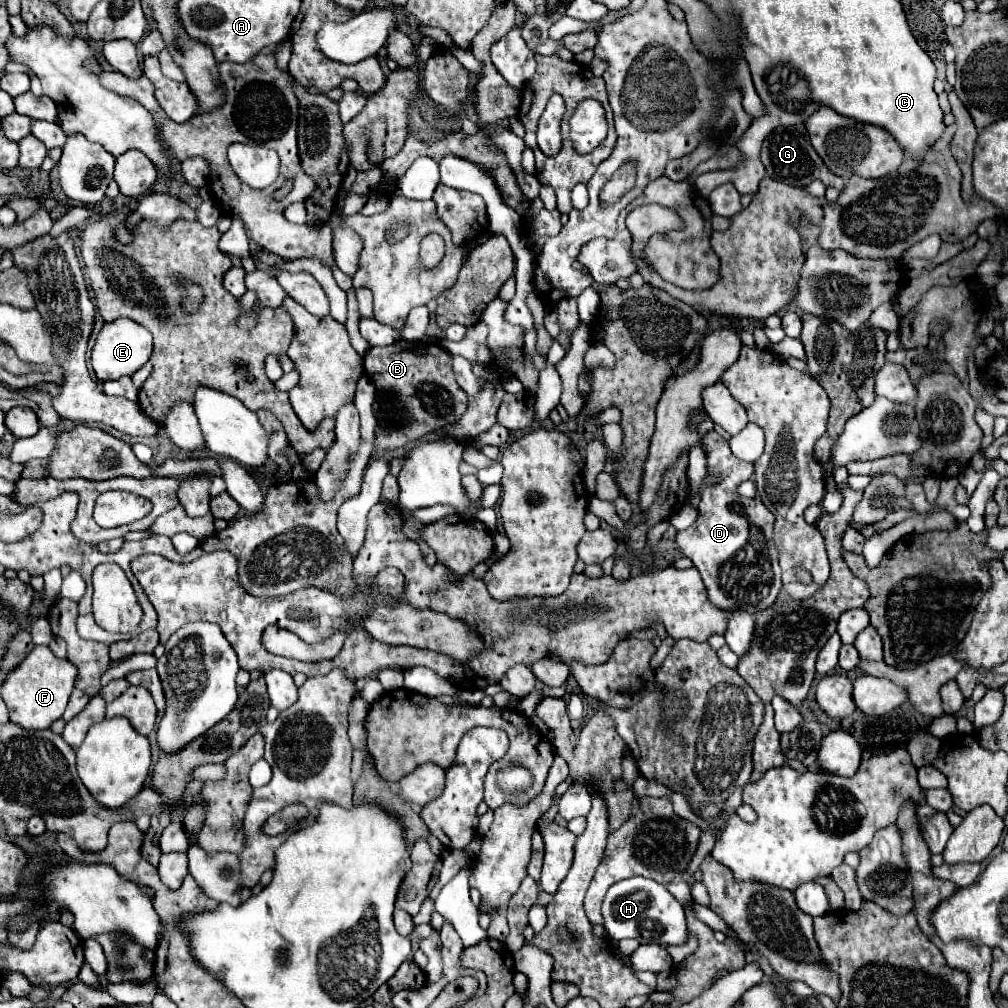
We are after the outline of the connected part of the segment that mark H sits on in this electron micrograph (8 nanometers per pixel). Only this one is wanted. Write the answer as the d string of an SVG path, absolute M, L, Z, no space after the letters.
M630 877L614 883L602 903L604 929L616 941L634 937L640 943L658 943L658 945L684 945L688 941L686 927L686 909L676 897L666 889L666 885L656 883L646 877Z

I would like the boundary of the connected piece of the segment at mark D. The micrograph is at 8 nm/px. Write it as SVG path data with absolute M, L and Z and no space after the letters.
M710 431L704 437L704 451L708 457L708 473L716 477L716 483L704 487L698 505L698 519L686 531L676 535L676 545L700 571L712 605L726 611L746 611L754 615L770 609L782 587L782 571L772 539L774 515L766 509L762 499L748 499L736 493L738 483L749 480L754 473L754 465L742 463L734 457L728 441L716 431Z

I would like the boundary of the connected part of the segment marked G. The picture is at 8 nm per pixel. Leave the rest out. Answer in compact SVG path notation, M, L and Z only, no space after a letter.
M776 127L762 143L762 153L760 159L766 167L768 177L772 177L774 181L782 181L786 185L794 185L794 187L806 187L812 181L822 181L826 187L834 187L838 191L844 189L844 181L842 177L834 175L824 161L820 159L820 155L814 151L814 147L810 145L810 139L806 133L800 133L796 127Z

